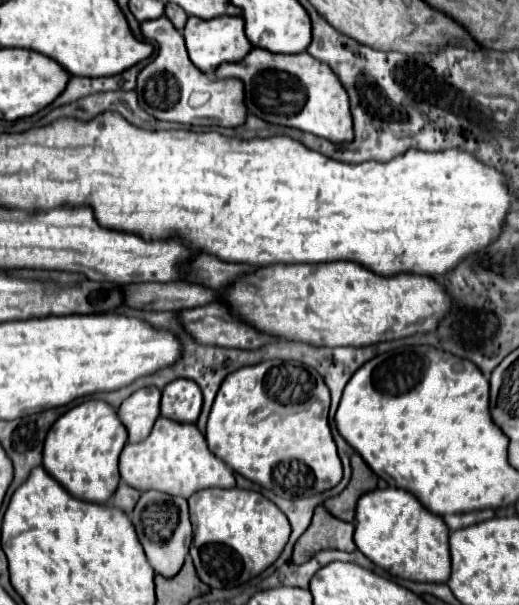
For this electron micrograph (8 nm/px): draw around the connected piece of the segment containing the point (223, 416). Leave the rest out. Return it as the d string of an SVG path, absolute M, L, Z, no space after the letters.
M278 359L240 367L224 379L214 399L206 425L206 441L216 457L246 479L274 491L280 497L310 497L338 485L342 479L342 463L328 425L328 407L328 387L312 367L298 361Z

